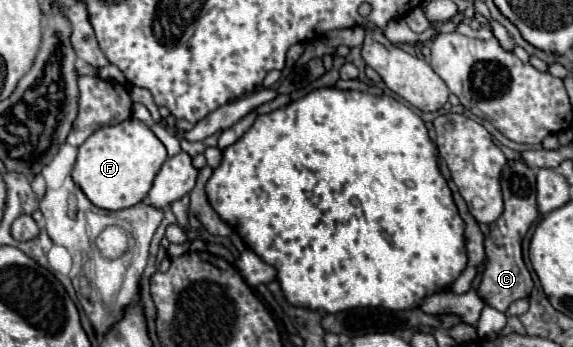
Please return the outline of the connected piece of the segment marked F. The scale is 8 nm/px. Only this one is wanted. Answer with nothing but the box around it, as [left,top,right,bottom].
[72,118,166,210]

